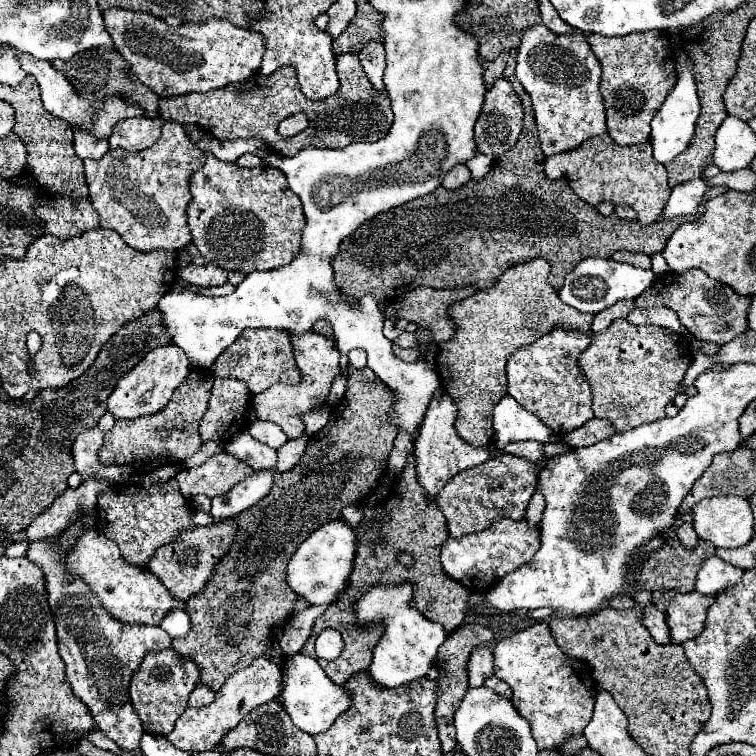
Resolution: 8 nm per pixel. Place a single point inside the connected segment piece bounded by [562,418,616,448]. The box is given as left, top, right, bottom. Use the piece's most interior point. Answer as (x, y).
(596, 429)

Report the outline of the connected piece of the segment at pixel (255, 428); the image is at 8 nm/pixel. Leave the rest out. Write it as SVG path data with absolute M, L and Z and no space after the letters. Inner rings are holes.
M254 420L248 428L248 432L262 444L272 446L272 448L280 448L288 438L286 434L274 424L274 422L264 422L264 420Z

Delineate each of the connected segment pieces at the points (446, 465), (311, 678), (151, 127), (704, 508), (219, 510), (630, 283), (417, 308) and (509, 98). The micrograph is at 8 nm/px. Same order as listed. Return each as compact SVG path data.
M438 388L436 396L432 398L432 404L428 406L426 418L424 418L422 428L420 428L420 436L414 444L418 480L420 480L420 486L432 498L436 498L436 492L440 488L444 488L444 484L452 476L456 476L458 472L462 472L466 468L474 468L478 464L484 464L490 458L490 452L486 448L474 448L474 446L466 444L464 440L460 440L460 436L454 430L454 420L456 420L456 406L454 406L452 398L448 396L448 392Z
M294 654L284 662L284 678L282 678L282 706L292 718L294 726L300 728L302 732L314 736L320 732L326 732L332 722L348 708L350 694L344 686L332 684L320 664L304 654Z
M130 118L120 122L114 128L114 134L108 138L110 148L122 148L130 152L140 152L150 148L160 138L162 118Z
M714 496L700 500L692 510L692 522L696 528L696 534L702 540L712 542L716 548L738 548L750 542L754 536L754 522L752 522L752 510L748 498L740 496Z
M264 470L264 472L256 472L252 476L246 476L228 494L212 498L210 516L214 520L224 520L224 518L232 518L232 516L252 508L256 502L260 502L272 490L272 484L274 484L272 470Z
M584 258L568 276L560 290L560 300L568 306L580 310L598 314L600 310L612 306L618 300L636 298L640 296L648 286L652 286L654 274L652 270L642 270L632 264L622 264L614 260L602 260L602 258Z
M474 286L452 288L452 290L436 290L436 288L414 288L400 296L394 302L398 308L398 318L414 322L432 332L436 344L450 338L454 332L454 324L448 318L448 306L460 298L472 296L476 292Z
M500 76L494 82L494 86L486 92L482 114L476 120L476 128L474 128L476 136L474 138L476 138L476 144L478 144L478 152L482 152L490 158L498 158L506 150L510 150L518 142L518 136L522 132L522 118L524 118L524 112L522 112L520 98L512 90L512 84L508 82L508 78Z

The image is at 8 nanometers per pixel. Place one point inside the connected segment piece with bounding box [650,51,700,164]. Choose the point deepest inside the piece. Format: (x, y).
(671, 129)

